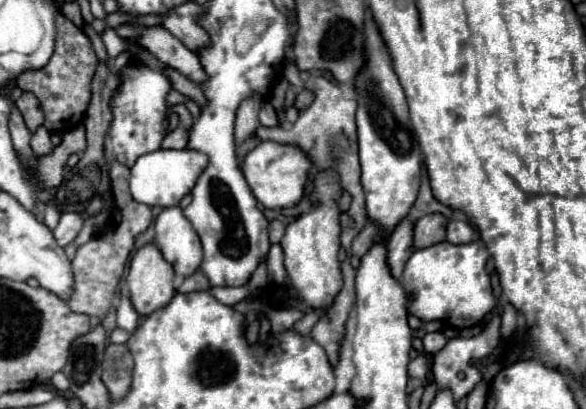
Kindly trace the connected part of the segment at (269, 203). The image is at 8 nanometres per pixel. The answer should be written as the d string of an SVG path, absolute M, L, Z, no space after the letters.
M261 141L255 149L251 149L241 165L243 175L257 197L257 201L267 207L267 209L287 209L295 207L303 193L305 193L305 183L309 175L311 159L301 147L295 145L283 145L275 141Z

